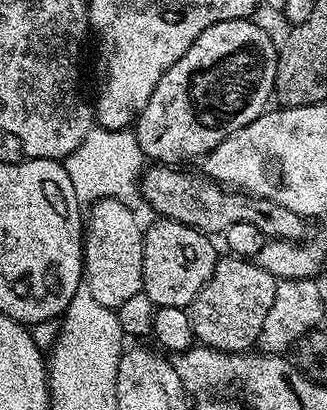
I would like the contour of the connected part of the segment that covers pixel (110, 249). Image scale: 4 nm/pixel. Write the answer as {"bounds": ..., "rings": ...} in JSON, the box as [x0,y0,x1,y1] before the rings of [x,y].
{"bounds":[84,199,145,307],"rings":[[[102,199],[91,204],[92,219],[86,223],[84,241],[84,279],[87,294],[98,305],[120,307],[134,293],[144,290],[142,257],[145,228],[136,220],[136,211],[117,199]]]}

